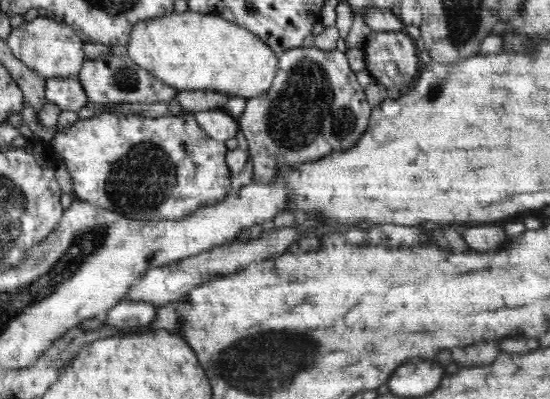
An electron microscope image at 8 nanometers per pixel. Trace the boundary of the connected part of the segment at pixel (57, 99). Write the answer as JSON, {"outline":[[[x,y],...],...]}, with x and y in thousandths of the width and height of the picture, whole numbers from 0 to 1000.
{"outline":[[[144,190],[87,195],[82,201],[80,243],[111,278],[142,281],[160,258]]]}

